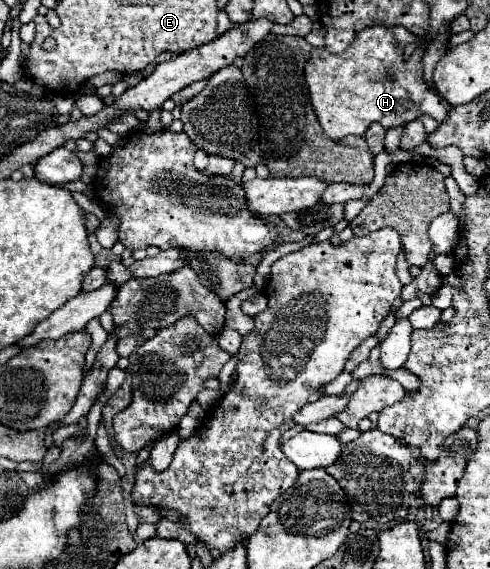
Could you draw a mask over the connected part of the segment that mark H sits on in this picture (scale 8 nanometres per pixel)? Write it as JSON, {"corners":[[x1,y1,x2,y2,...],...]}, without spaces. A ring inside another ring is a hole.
{"corners":[[400,25,366,27,346,51,336,55,324,47,314,49,306,65,306,83,326,135,330,139,364,135,372,123,380,123,386,129,402,127,420,115,430,115,438,123,444,123,452,107,426,85,422,77,422,55,422,37,412,37,412,33],[412,41,420,43,420,47,410,57,404,57,404,49]]}

